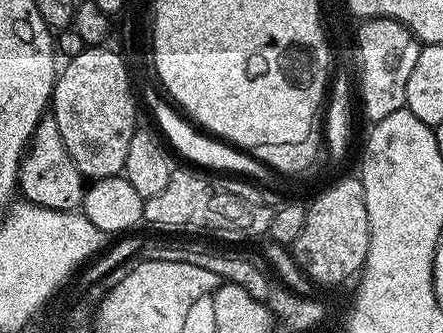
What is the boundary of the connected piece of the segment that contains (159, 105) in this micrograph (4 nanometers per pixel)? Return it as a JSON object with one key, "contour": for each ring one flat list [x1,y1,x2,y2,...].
{"contour":[[147,87,141,98,143,98,151,110,158,125,158,131,163,136,164,141,170,146,171,150,180,158,185,158,186,163,206,171,214,171,219,174,228,174,246,178,257,183,258,185,269,186,275,182,276,175,264,163,259,162,256,158,236,148,234,145,222,141,199,129,192,121,189,121,163,94,158,87]]}

